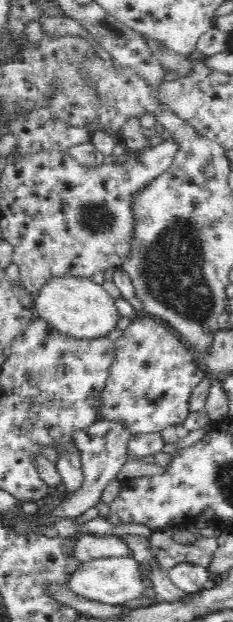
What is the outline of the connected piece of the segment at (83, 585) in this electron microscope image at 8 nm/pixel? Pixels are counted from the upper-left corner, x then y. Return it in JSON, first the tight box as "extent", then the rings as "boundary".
{"extent":[65,557,144,605],"boundary":[[[101,557],[89,560],[80,565],[66,578],[65,587],[73,595],[83,597],[101,605],[123,604],[131,599],[139,598],[144,590],[141,580],[142,570],[132,557]]]}

